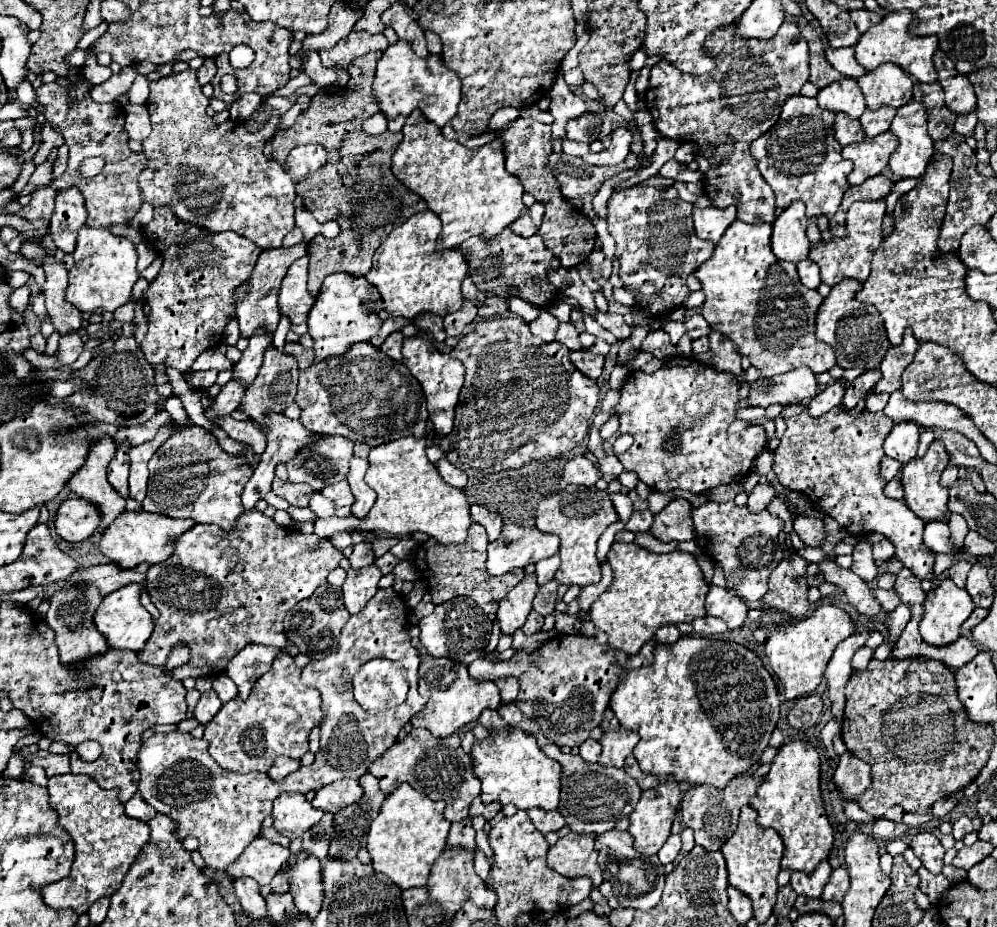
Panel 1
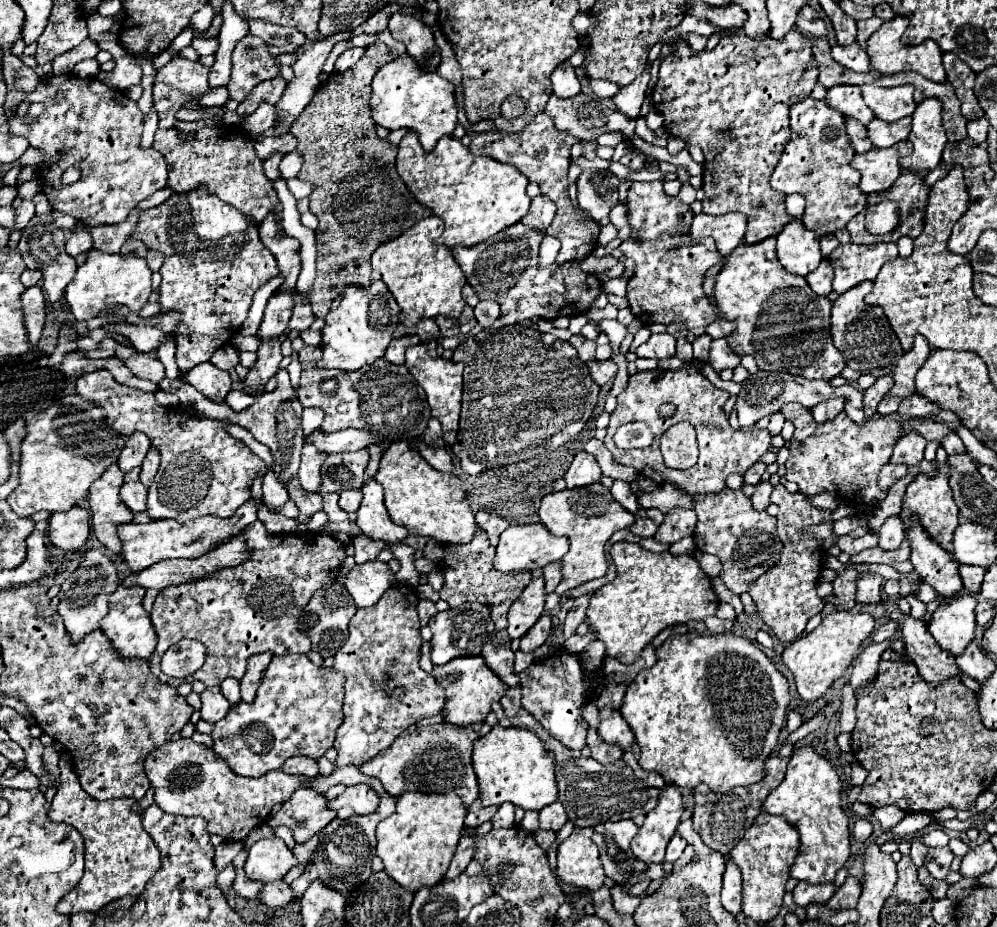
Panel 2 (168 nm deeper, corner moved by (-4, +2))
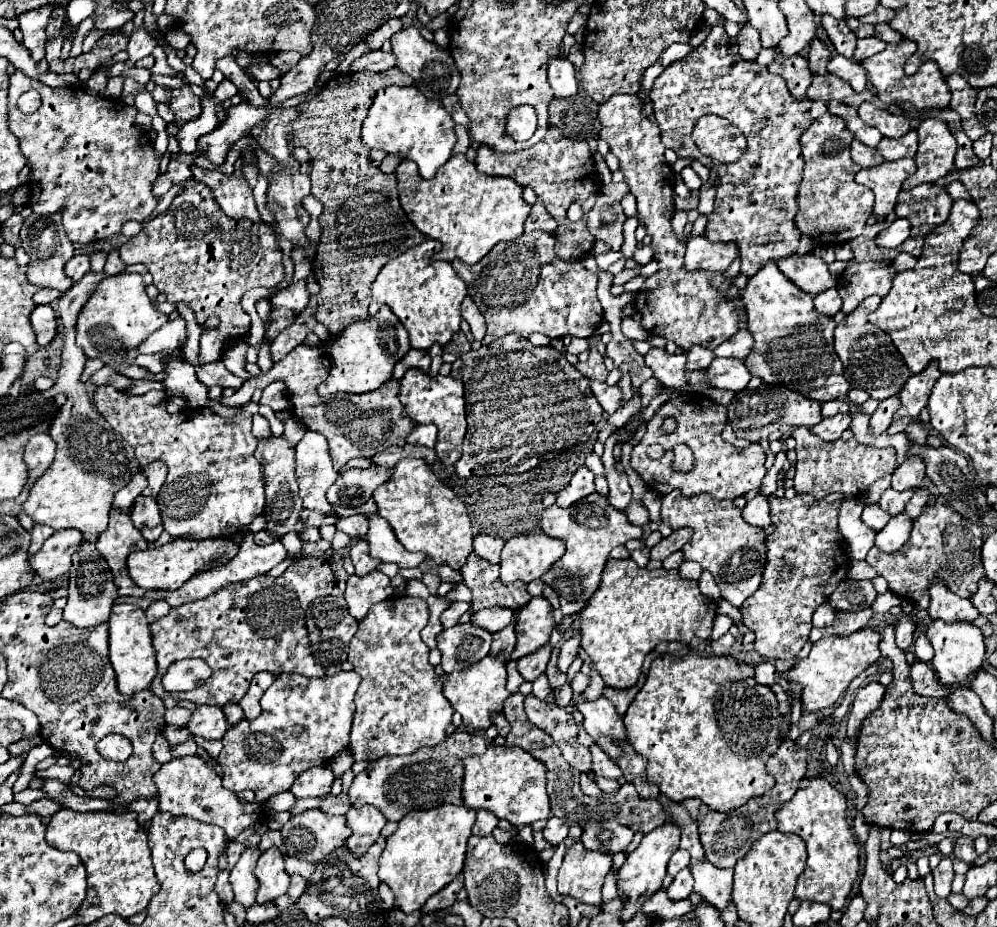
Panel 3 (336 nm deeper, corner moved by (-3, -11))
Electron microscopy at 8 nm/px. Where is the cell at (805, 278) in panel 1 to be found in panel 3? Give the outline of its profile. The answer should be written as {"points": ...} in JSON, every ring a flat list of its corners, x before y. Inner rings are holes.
{"points":[[827,289,825,293,819,293,815,299,815,309,821,313,821,315,827,315,827,317,833,317,835,313,841,311,841,297,837,293,837,289]]}

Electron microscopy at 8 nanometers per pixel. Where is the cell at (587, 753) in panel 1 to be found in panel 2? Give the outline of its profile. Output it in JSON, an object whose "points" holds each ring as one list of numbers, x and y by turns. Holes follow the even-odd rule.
{"points":[[594,728,588,730,588,748,592,750,592,758,600,764,610,764,610,762,616,762,618,758,622,758,622,750,614,744,606,744,604,740,600,740,600,736]]}

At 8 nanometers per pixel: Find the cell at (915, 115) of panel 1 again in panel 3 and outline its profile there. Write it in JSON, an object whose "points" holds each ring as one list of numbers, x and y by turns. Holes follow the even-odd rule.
{"points":[[925,119,917,127,919,133,919,151,915,155,917,173,911,175,903,189,913,189,915,185,935,183,953,171,953,161,957,153,957,141,951,135,947,123,939,119]]}

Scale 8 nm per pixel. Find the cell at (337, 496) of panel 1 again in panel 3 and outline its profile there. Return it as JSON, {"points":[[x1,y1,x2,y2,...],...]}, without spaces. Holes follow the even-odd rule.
{"points":[[353,515,353,517,341,517,335,527,343,533,347,533,349,537,365,537,367,535,367,529,369,529,369,523,367,523,367,517,363,515]]}

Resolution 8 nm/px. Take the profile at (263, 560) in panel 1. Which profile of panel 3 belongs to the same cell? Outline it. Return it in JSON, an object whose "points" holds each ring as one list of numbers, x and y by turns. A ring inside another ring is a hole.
{"points":[[305,557,291,563,277,579,259,575,221,588,219,593,207,597,205,603,173,607,167,617,151,623,159,673,149,689,159,699,175,697,189,699,195,705,223,707,227,703,239,703,247,693,253,675,259,671,269,671,273,675,301,673,307,677,323,677,327,669,313,659,305,629,305,611,313,599,329,595,333,585,335,577,329,561],[185,657,201,657,213,669,213,675,195,691,167,693,161,685,163,675,171,663]]}

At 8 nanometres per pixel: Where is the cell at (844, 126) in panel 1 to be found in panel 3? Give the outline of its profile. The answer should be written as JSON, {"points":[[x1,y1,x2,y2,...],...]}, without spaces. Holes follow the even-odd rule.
{"points":[[853,139,853,145,851,145,851,159,861,167,875,167,883,163,883,157,877,153,877,149,871,149,857,139]]}

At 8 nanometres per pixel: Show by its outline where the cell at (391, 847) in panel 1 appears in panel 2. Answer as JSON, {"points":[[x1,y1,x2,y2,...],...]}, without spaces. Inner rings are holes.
{"points":[[406,792,400,796,394,814,380,820,376,828,376,854,382,858,384,870,410,892,438,884,450,866,450,858,464,830,464,816,466,808,456,794]]}

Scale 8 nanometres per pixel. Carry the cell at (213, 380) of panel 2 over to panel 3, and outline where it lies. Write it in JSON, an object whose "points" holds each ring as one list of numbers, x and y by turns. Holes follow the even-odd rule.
{"points":[[111,385,99,387,93,403,105,421,135,447,135,455,142,467,153,459,161,459,169,467,157,503,161,507,163,527,173,537,219,537,227,529,249,525,263,513,263,467,253,455,257,439,251,433,251,415,223,419,211,413,211,409,189,409,171,415,165,411,165,391,129,397]]}

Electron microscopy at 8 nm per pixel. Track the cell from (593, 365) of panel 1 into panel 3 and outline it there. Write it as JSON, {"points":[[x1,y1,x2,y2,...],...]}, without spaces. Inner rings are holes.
{"points":[[593,381,593,383,591,383,591,391,593,391,593,395,597,397,599,405,605,409,605,413,613,415,617,409,621,409,623,391,621,391,619,387,609,387,607,383]]}

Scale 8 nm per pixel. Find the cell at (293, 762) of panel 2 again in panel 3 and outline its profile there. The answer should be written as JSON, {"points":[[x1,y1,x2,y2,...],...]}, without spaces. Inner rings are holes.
{"points":[[319,765,313,769,307,769,305,773,299,775,299,779,293,783,291,793,297,799,303,797,323,797,331,793,331,785,333,785,333,771,329,765]]}

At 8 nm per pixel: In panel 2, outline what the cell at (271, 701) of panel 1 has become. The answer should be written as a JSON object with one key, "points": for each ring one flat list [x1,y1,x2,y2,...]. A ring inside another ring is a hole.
{"points":[[304,654,300,656,274,656,266,668,254,702,238,702,228,710,224,720,214,724,212,748,220,754,228,766,240,776,262,776,270,770,278,770,290,756,320,758,334,742,336,728,342,722,342,698,344,698,344,676,332,668,314,666]]}

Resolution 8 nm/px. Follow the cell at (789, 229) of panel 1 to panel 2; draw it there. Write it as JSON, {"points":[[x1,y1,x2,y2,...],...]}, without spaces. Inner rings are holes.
{"points":[[794,218,792,224,788,224,788,228,784,228,784,232,780,232,776,238,778,260,788,272,806,276,808,272,816,270,822,260,818,238,812,230,804,228,800,218]]}

